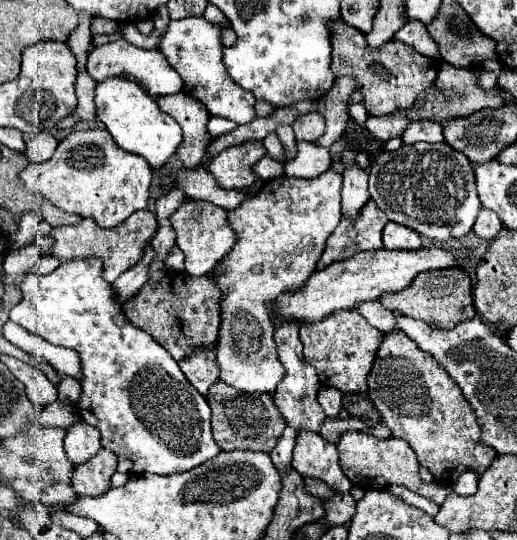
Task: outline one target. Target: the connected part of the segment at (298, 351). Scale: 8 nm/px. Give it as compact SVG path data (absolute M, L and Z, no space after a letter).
M286 323L276 327L274 331L274 341L278 345L278 357L286 369L284 379L278 383L276 391L274 391L274 403L278 407L278 411L282 413L282 417L286 419L286 425L292 427L296 433L300 431L312 431L318 433L322 423L324 423L324 411L320 409L318 403L318 389L320 389L320 379L318 373L312 365L306 363L304 355L302 355L302 343L298 339L298 323Z

